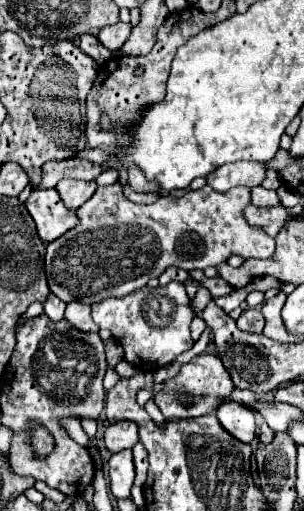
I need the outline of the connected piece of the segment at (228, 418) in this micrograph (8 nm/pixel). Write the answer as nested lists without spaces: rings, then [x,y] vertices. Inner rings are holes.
[[[221,404],[217,408],[219,424],[237,440],[251,444],[255,440],[255,416],[241,404]]]

